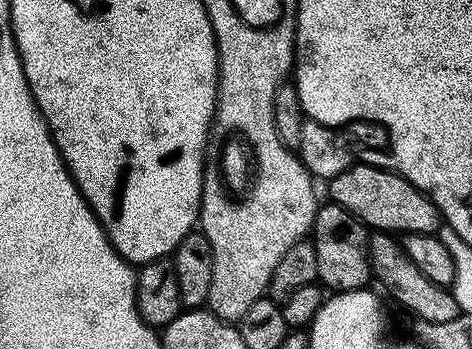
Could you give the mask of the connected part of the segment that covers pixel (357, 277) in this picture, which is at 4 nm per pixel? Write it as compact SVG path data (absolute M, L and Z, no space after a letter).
M332 200L322 201L317 209L315 229L323 246L323 275L326 283L334 290L360 290L368 287L369 281L377 278L375 268L374 227L363 216L343 208L343 204Z

